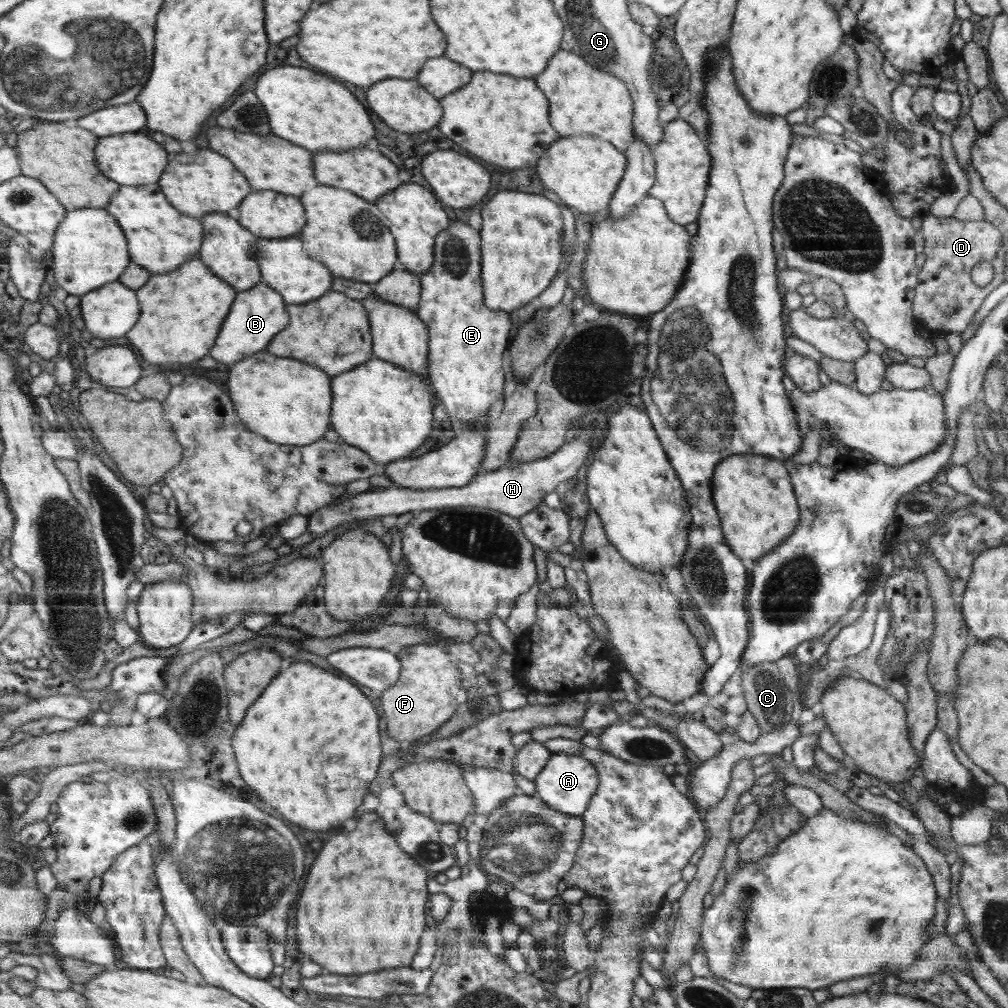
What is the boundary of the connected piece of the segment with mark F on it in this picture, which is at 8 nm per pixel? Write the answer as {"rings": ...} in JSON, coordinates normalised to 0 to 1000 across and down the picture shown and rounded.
{"rings":[[[425,638],[399,642],[392,645],[392,652],[396,655],[399,665],[395,675],[383,683],[377,690],[377,700],[385,718],[385,729],[397,738],[409,738],[416,733],[424,732],[430,728],[434,722],[437,722],[440,716],[450,708],[454,702],[452,688],[456,687],[456,677],[458,677],[458,667],[455,666],[450,657],[446,657],[444,647],[440,647],[440,642],[437,639],[425,641]]]}

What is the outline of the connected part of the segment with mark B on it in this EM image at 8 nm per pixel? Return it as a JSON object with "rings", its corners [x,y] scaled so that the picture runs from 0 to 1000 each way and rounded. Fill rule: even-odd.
{"rings":[[[262,280],[254,283],[244,290],[238,290],[238,298],[234,298],[234,306],[230,308],[230,313],[226,313],[226,321],[222,321],[222,327],[218,331],[218,337],[214,345],[210,347],[210,353],[224,361],[234,361],[266,343],[266,339],[286,321],[284,302],[281,295],[266,286]]]}

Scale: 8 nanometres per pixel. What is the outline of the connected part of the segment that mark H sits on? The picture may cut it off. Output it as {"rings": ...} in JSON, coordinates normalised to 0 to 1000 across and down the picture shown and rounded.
{"rings":[[[583,423],[577,426],[569,437],[560,440],[548,452],[525,459],[517,459],[511,463],[501,461],[487,469],[476,469],[466,479],[458,483],[413,486],[411,484],[394,483],[388,479],[382,484],[370,485],[359,490],[342,492],[341,489],[335,495],[335,501],[323,501],[318,506],[313,506],[306,511],[308,520],[305,527],[312,530],[312,533],[315,535],[333,521],[339,520],[339,518],[380,513],[385,512],[385,510],[397,511],[407,507],[416,508],[455,502],[481,502],[482,504],[504,509],[504,512],[515,514],[540,498],[541,492],[550,487],[556,478],[571,473],[573,464],[579,460],[582,450],[585,450],[585,444],[587,444],[587,438],[589,438],[587,431],[587,424]]]}

